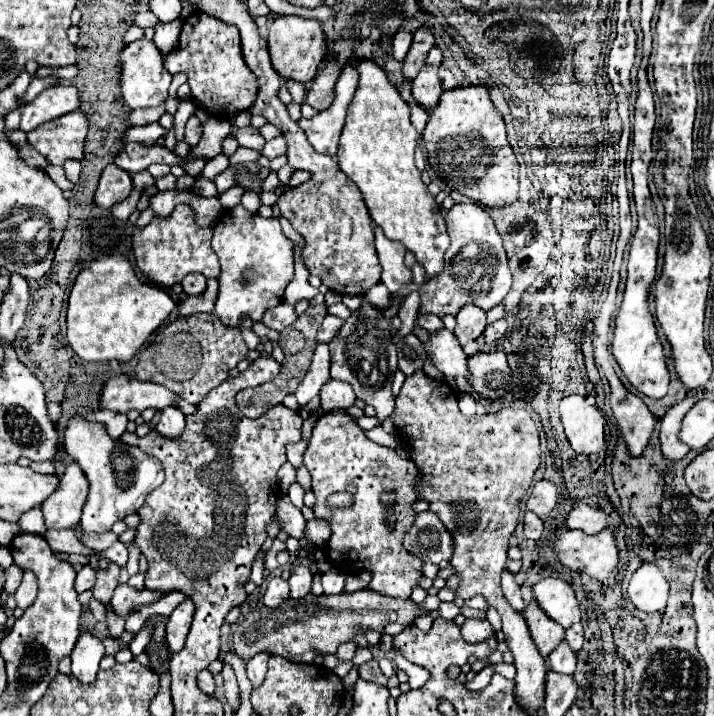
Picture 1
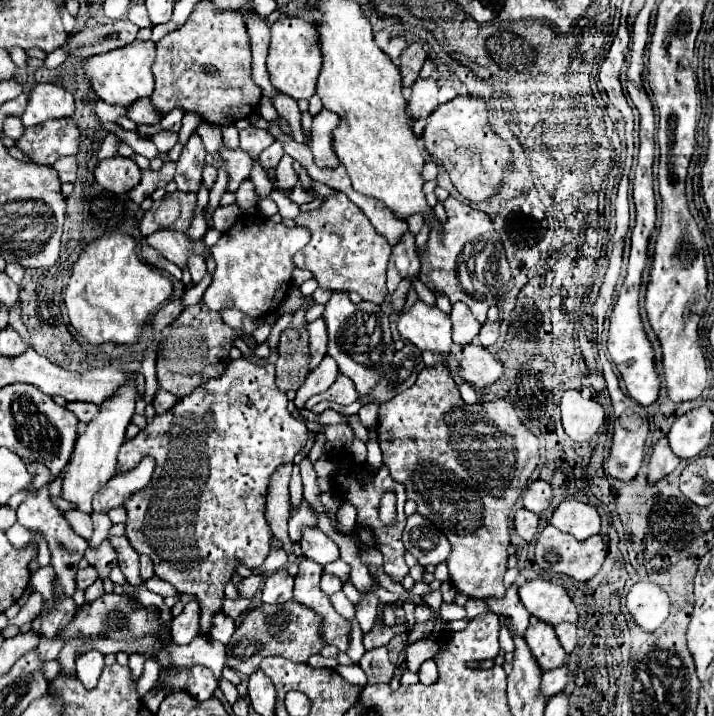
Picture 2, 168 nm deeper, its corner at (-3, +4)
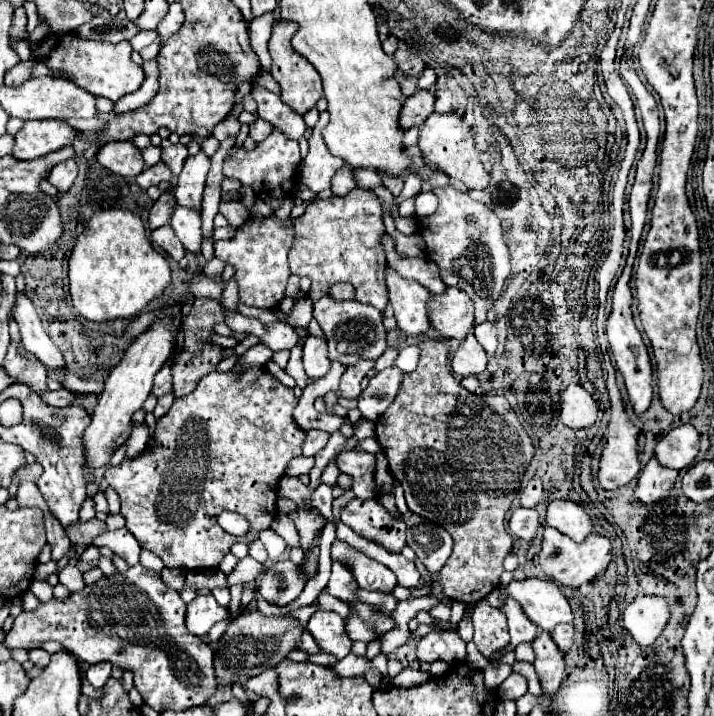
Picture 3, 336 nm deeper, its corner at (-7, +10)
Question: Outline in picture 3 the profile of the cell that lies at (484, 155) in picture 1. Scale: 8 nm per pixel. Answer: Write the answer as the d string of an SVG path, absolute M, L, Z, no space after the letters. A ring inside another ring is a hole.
M433 112L425 120L425 126L421 126L419 148L421 148L423 156L427 156L437 166L437 170L445 172L451 178L461 180L467 188L483 190L489 186L491 174L485 170L485 166L481 162L481 152L479 152L477 142L475 142L475 136L471 130L465 130L461 114L457 114L457 112L443 112L443 114Z

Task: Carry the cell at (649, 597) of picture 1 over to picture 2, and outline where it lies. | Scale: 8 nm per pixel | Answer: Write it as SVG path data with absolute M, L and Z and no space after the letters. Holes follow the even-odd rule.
M637 582L627 594L627 612L645 632L655 632L669 614L669 596L653 582Z

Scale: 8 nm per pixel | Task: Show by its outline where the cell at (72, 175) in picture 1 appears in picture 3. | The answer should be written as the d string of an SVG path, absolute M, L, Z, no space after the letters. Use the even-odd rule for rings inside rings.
M69 158L69 160L61 162L61 164L51 172L49 182L51 182L55 188L59 188L59 192L67 192L67 190L71 188L71 184L75 182L75 178L77 178L77 164L75 164L73 158Z

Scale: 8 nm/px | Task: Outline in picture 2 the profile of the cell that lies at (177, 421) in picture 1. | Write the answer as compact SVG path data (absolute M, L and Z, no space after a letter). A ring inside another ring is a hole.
M159 388L157 394L155 394L155 400L153 400L153 408L155 408L157 414L161 414L161 412L167 412L169 408L173 408L175 402L177 402L177 398L173 394L169 394L167 390Z

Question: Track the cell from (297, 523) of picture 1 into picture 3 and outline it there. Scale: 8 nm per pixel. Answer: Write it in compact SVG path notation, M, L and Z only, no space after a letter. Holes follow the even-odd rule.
M335 540L331 544L331 560L337 560L337 558L341 558L341 562L345 562L349 570L353 570L353 576L359 588L363 590L377 590L377 592L389 594L397 586L397 578L387 566L371 560L369 556L351 548L343 540Z

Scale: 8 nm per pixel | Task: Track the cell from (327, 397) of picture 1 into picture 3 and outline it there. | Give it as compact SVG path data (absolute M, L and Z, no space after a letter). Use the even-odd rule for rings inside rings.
M361 360L355 366L349 366L345 370L345 374L341 376L341 384L339 384L339 396L347 398L347 400L355 400L361 394L361 380L367 376L367 372L375 366L375 362L367 362Z

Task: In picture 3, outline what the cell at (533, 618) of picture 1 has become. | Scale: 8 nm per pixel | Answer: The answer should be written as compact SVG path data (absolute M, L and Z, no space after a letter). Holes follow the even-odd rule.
M541 632L535 640L533 640L533 650L535 650L535 670L539 674L539 682L541 688L547 694L555 694L559 684L565 678L565 660L561 650L557 648L557 644L553 642L551 634Z

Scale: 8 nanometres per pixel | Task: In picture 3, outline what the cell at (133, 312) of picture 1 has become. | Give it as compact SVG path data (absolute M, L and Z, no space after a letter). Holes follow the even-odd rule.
M101 210L89 220L69 258L69 292L75 310L91 322L135 318L171 284L167 260L151 246L141 218L127 210Z

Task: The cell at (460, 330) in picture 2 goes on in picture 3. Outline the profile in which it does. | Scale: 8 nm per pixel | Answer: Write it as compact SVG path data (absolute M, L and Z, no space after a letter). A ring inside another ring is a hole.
M447 288L441 296L431 296L431 324L445 336L465 340L473 330L473 302L461 288Z

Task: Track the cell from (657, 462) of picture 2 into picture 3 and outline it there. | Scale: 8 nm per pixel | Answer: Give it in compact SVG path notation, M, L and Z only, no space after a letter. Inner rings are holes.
M653 456L647 466L643 468L637 488L635 488L635 496L641 502L657 502L669 496L669 490L675 484L677 478L677 470L665 470L665 466L661 466L657 462L657 458Z

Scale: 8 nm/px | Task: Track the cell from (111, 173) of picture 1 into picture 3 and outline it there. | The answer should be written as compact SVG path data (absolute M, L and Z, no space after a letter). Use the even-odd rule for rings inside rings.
M107 142L99 150L97 160L103 168L107 168L113 174L119 174L123 178L139 176L145 170L141 150L131 142Z

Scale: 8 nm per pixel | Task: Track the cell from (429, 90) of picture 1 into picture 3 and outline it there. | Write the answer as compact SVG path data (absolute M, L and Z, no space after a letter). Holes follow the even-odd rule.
M417 90L413 96L409 96L403 104L401 110L401 118L399 124L401 128L411 128L411 126L421 126L427 116L433 112L435 108L435 94L431 90Z

